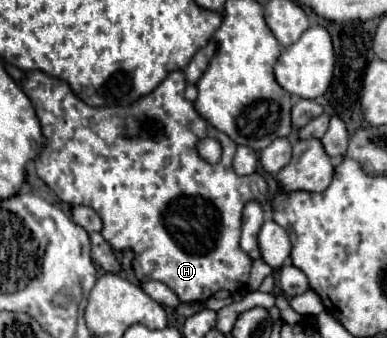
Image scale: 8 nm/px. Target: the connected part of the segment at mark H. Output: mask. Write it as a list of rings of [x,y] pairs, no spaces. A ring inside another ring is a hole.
[[[39,70],[27,72],[21,88],[33,102],[43,134],[47,136],[47,146],[35,162],[39,178],[63,202],[71,206],[91,206],[101,216],[101,234],[113,250],[131,248],[135,252],[133,270],[139,282],[159,280],[167,284],[181,302],[207,302],[217,290],[229,290],[231,294],[245,290],[251,258],[239,246],[241,216],[247,202],[267,200],[267,182],[261,174],[237,176],[233,172],[231,160],[237,144],[195,114],[193,102],[183,98],[185,84],[185,74],[177,70],[137,102],[107,108],[91,108],[79,102],[67,82]],[[201,138],[215,138],[221,144],[223,156],[219,164],[213,166],[197,154],[197,142]]]

